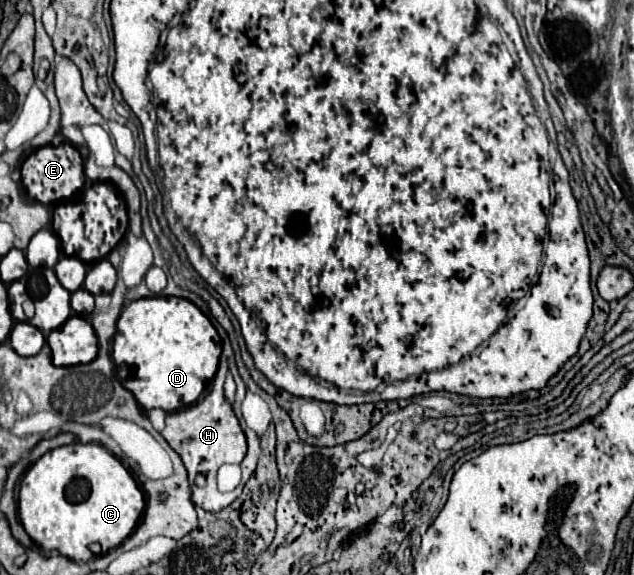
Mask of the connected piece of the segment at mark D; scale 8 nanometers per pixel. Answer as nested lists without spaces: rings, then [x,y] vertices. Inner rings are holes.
[[[146,297],[132,301],[124,307],[112,345],[112,359],[116,365],[116,375],[122,385],[134,393],[136,401],[148,411],[160,407],[164,411],[182,411],[196,403],[208,379],[214,377],[220,357],[220,335],[212,321],[192,303],[180,297]]]

